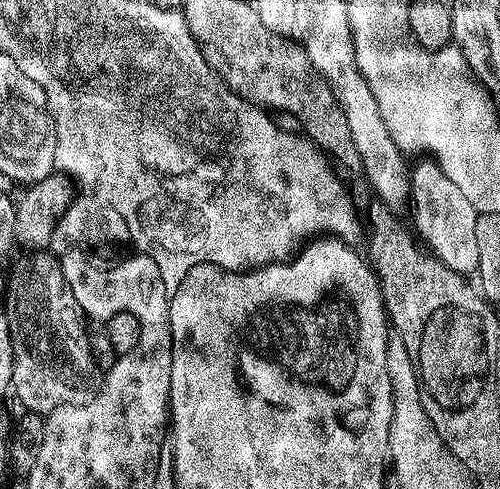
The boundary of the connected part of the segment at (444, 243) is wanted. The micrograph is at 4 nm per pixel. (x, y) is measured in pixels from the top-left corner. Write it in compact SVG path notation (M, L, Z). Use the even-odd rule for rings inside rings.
M421 159L413 169L413 221L421 232L423 240L429 244L428 252L451 273L476 274L479 263L479 247L475 244L475 223L477 210L467 203L467 195L443 175L443 171L432 159Z

